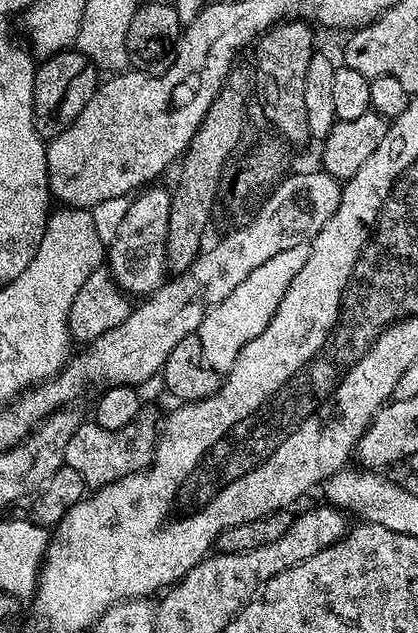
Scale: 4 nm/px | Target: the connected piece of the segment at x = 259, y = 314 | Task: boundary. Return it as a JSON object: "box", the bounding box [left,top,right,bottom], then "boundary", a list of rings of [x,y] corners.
{"box":[197,246,308,376],"boundary":[[[306,246],[285,249],[285,253],[277,253],[277,257],[269,257],[265,265],[257,265],[225,301],[221,301],[207,312],[197,332],[201,341],[201,353],[205,361],[219,376],[226,376],[235,368],[237,357],[253,337],[258,337],[265,330],[265,325],[273,321],[273,313],[277,313],[277,305],[281,305],[281,297],[285,297],[285,289],[301,273],[301,265],[305,265],[308,248]]]}

